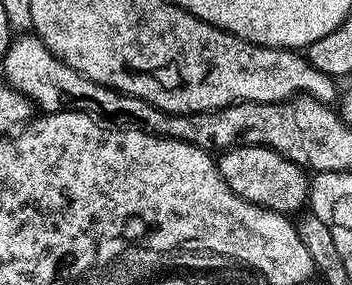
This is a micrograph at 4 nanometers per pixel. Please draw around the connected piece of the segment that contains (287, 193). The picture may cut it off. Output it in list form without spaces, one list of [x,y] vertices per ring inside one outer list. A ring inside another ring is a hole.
[[[258,144],[230,148],[229,151],[220,153],[217,168],[221,171],[223,182],[227,182],[227,186],[231,186],[235,194],[239,194],[239,198],[263,206],[267,210],[294,214],[293,212],[297,211],[300,213],[310,203],[311,180],[306,169],[291,162],[282,152],[273,148],[260,148]]]

